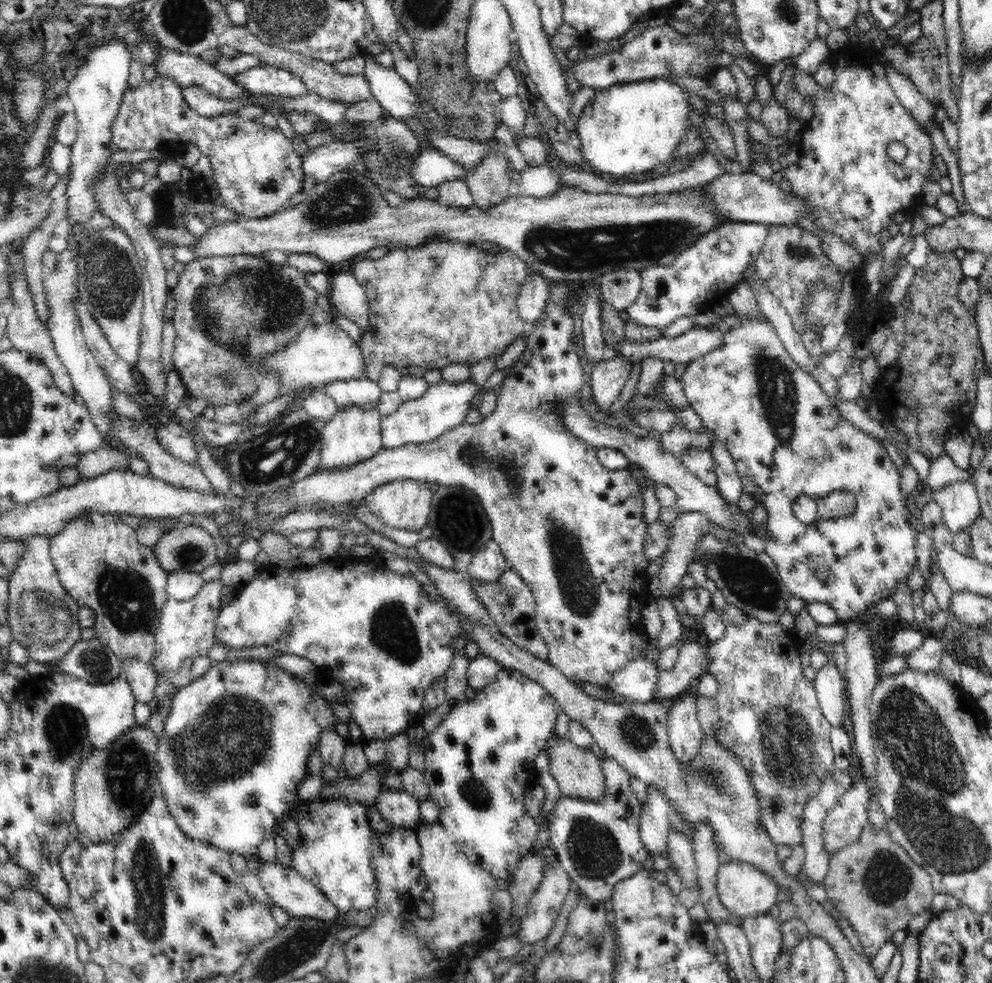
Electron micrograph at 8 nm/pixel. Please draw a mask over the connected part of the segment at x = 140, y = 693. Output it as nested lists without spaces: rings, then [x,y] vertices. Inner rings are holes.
[[[126,658],[122,662],[121,676],[128,679],[135,696],[135,702],[154,705],[154,690],[156,690],[159,675],[151,668],[150,664]]]

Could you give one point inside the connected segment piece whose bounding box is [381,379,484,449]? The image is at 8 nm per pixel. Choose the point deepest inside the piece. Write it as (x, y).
(444, 406)

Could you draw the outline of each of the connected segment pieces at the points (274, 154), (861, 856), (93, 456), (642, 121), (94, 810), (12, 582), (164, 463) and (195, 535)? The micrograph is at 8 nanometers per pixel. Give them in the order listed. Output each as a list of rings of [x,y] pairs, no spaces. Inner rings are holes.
[[[167,76],[156,77],[150,82],[145,79],[136,86],[128,88],[121,100],[120,108],[112,126],[112,142],[119,150],[163,150],[170,142],[196,144],[210,160],[214,185],[219,200],[226,210],[249,219],[262,218],[288,207],[289,200],[300,193],[304,182],[303,156],[299,156],[290,138],[278,128],[264,127],[256,120],[244,119],[231,113],[206,117],[192,110],[182,96],[180,86]]]
[[[869,822],[856,842],[830,854],[823,886],[828,899],[858,933],[870,960],[894,933],[906,929],[909,921],[924,910],[930,910],[936,894],[930,874],[914,864],[908,853],[890,838],[887,828],[876,830]]]
[[[102,445],[93,452],[84,454],[76,464],[81,480],[93,479],[117,469],[124,471],[129,468],[129,457],[126,452],[117,448],[104,448]]]
[[[658,77],[639,80],[596,91],[594,97],[587,103],[577,121],[580,151],[585,160],[582,168],[595,174],[612,174],[612,176],[630,176],[630,174],[652,171],[658,164],[670,161],[678,144],[686,138],[686,130],[690,126],[688,112],[690,102],[688,91],[674,83],[668,77]]]
[[[146,723],[122,732],[105,749],[94,749],[85,756],[74,773],[73,820],[78,827],[76,840],[86,846],[100,841],[115,841],[129,822],[141,813],[159,790],[156,761],[158,735]]]
[[[36,536],[27,540],[24,556],[16,562],[9,577],[7,626],[14,641],[26,647],[29,658],[50,664],[63,656],[80,640],[79,604],[63,590],[50,556],[49,538]]]
[[[112,410],[110,419],[112,419],[114,439],[118,441],[118,444],[125,444],[126,447],[130,447],[140,459],[144,459],[148,463],[148,473],[152,477],[166,481],[176,487],[190,489],[200,493],[217,493],[208,479],[206,479],[201,467],[191,466],[175,458],[160,445],[157,438],[157,429],[150,422],[146,420],[142,420],[142,422],[140,420],[127,420],[124,416],[120,416],[118,412],[115,412],[115,410]]]
[[[193,525],[166,532],[152,549],[167,573],[180,569],[200,573],[218,558],[216,541],[200,526]]]

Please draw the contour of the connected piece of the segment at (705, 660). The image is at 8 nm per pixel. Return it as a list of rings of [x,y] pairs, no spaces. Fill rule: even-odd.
[[[696,641],[686,642],[679,648],[679,655],[675,666],[670,671],[659,670],[658,688],[654,692],[654,699],[660,702],[661,698],[676,698],[681,693],[688,691],[690,680],[700,678],[708,670],[710,665],[710,657],[705,656],[705,646],[703,647],[703,655],[699,655],[699,647]]]

